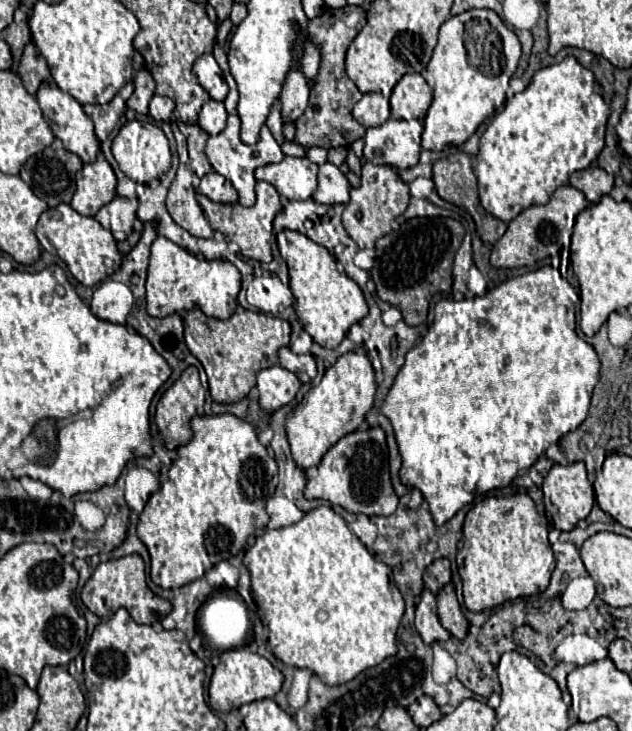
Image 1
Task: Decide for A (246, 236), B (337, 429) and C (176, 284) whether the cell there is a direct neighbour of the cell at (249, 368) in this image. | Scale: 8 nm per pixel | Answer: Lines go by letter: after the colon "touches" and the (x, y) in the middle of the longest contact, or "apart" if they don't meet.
A: apart
B: apart
C: touches (211, 316)

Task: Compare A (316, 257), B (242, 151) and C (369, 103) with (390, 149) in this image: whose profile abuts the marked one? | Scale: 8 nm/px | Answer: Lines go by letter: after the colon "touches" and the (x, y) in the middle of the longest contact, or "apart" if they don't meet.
A: apart
B: apart
C: touches (379, 124)

